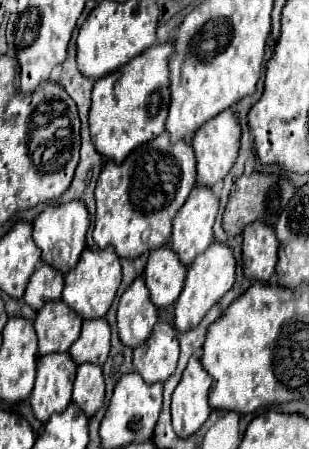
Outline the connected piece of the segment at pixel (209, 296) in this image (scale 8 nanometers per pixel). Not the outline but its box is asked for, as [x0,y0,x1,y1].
[173,242,235,332]

